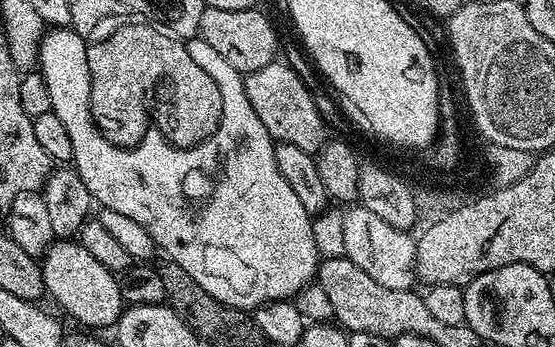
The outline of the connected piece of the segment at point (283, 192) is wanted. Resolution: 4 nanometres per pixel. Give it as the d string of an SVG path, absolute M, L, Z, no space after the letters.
M53 27L42 36L39 72L45 82L50 110L69 136L69 146L73 148L72 164L83 179L90 198L98 206L119 211L119 215L127 215L127 219L135 219L135 223L151 235L154 246L166 253L164 256L168 260L183 267L183 271L187 271L187 275L191 275L191 279L195 279L207 295L222 301L230 310L252 311L266 301L296 297L317 276L319 254L313 238L313 222L311 214L303 211L303 203L299 203L295 191L287 187L287 179L279 175L279 167L275 167L275 142L267 127L259 123L259 115L255 115L255 107L251 107L247 99L242 74L231 67L231 63L227 63L227 59L223 59L211 43L199 35L192 38L191 52L195 63L199 63L199 67L215 79L215 87L219 87L219 95L223 95L219 127L206 141L190 149L178 149L160 135L146 135L132 147L112 145L97 130L93 116L89 114L87 41L73 31L69 27Z

